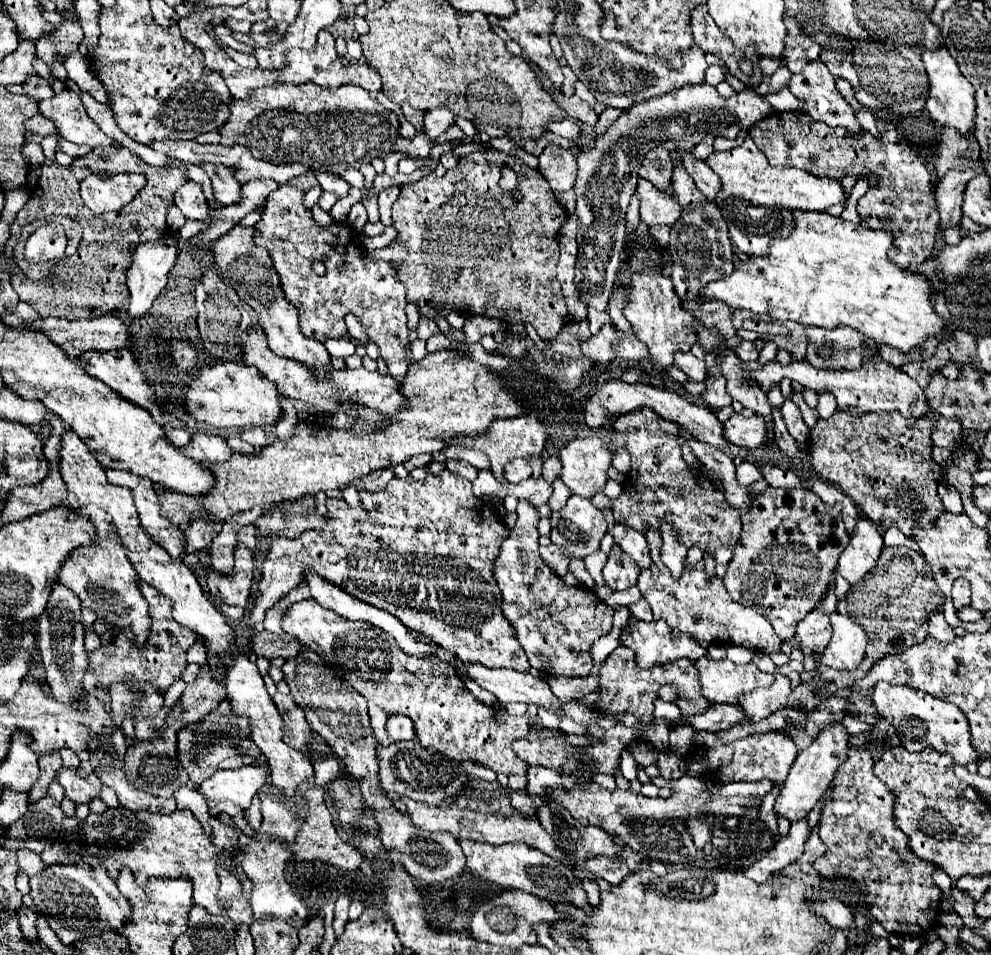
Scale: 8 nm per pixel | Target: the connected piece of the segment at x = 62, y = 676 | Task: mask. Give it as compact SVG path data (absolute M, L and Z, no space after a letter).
M57 582L51 588L49 602L45 612L37 620L37 646L41 654L41 662L47 670L47 684L57 702L77 702L83 690L83 676L89 670L87 650L83 644L83 622L81 622L81 600L67 586Z

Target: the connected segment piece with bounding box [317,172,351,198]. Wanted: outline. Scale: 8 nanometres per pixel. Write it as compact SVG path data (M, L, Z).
M317 172L317 180L321 184L323 190L329 190L333 194L337 194L339 198L345 198L349 194L349 184L341 178L337 178L335 174L329 174L329 172Z

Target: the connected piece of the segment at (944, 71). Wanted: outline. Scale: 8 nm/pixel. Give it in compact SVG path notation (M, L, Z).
M943 44L933 52L927 50L921 58L923 58L925 70L929 76L929 96L925 102L929 116L937 120L941 126L951 126L951 128L957 128L961 134L967 134L975 126L975 90L973 86L959 72L957 62L953 60L953 56Z

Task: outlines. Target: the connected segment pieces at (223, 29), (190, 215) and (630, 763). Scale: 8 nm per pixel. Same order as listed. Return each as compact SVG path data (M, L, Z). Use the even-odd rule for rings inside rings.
M215 25L214 31L216 36L227 46L238 52L254 55L255 48L253 46L241 43L231 36L231 30L225 25Z
M185 182L175 192L175 206L183 212L185 220L205 220L209 214L207 200L201 192L201 186L195 182Z
M626 749L623 750L621 755L620 769L627 780L632 781L637 779L638 765L633 756L630 755L630 751L626 751Z

